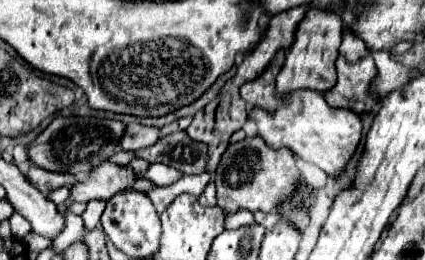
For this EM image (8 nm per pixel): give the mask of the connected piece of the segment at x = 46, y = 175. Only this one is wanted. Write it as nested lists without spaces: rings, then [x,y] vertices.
[[[27,162],[19,164],[19,168],[23,170],[23,174],[41,190],[41,192],[51,192],[55,188],[61,188],[65,184],[73,186],[77,182],[75,176],[71,174],[63,174],[63,172],[45,172],[45,168],[37,168],[37,166],[31,166],[27,168]]]

